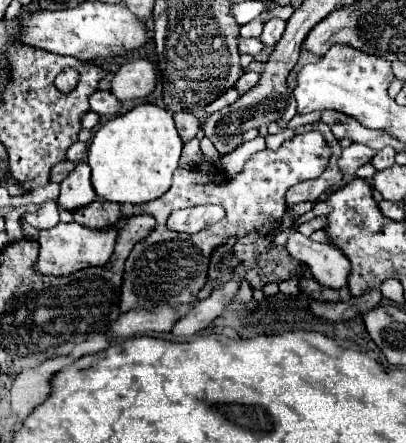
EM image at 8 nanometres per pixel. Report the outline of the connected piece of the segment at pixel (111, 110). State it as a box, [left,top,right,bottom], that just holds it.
[90,90,120,116]

